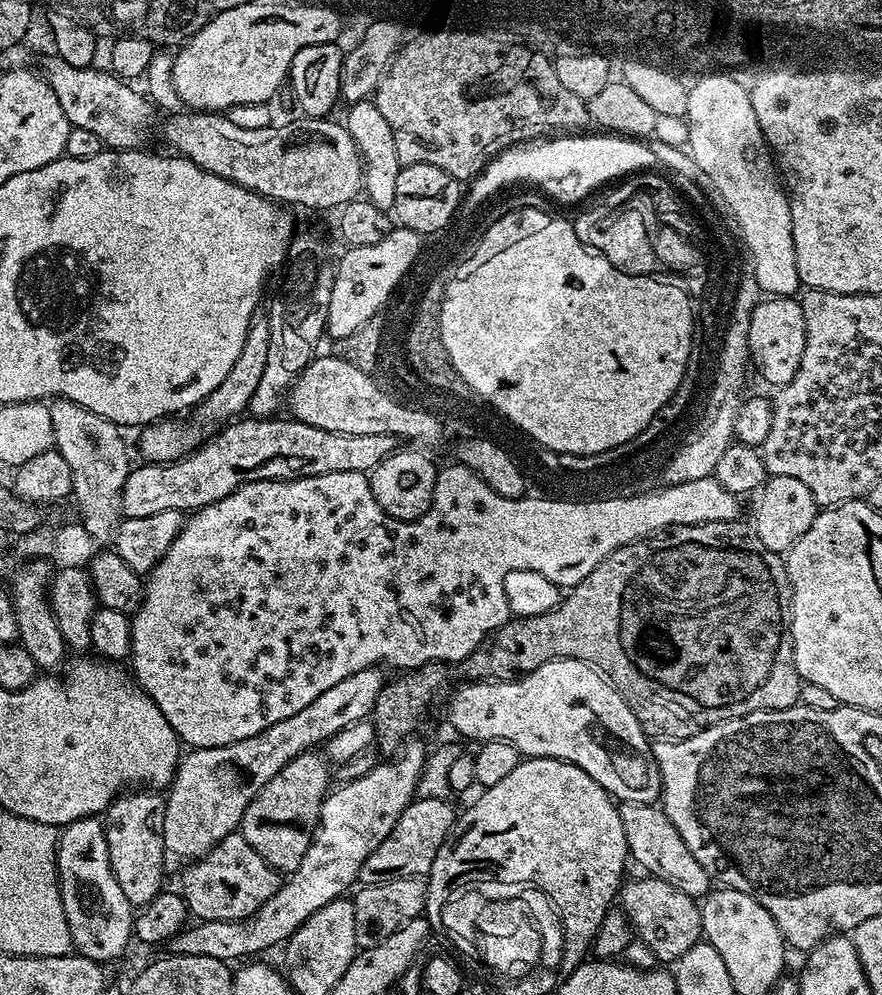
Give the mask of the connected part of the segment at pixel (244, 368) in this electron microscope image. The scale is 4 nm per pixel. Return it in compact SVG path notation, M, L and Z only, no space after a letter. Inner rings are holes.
M253 319L246 334L246 342L242 346L242 354L238 354L230 374L222 378L219 386L205 400L200 401L191 414L183 418L157 420L156 423L143 425L139 429L141 461L150 464L169 464L181 460L183 456L195 452L205 440L209 439L213 429L227 425L247 409L254 390L258 390L258 382L262 382L262 370L266 370L266 358L270 354L270 346L274 343L274 328L260 319ZM184 418L185 420L180 420Z

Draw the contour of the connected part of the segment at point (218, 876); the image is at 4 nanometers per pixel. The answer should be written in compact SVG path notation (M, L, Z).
M239 834L222 838L206 855L187 865L183 872L178 888L188 904L189 913L196 916L197 921L245 920L256 913L282 883L276 869L271 868L262 854Z

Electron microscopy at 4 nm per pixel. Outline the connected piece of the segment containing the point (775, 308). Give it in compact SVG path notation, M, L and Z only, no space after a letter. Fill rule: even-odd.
M786 296L761 299L750 314L748 355L751 363L773 386L788 384L802 362L806 346L806 322L800 309L800 300Z

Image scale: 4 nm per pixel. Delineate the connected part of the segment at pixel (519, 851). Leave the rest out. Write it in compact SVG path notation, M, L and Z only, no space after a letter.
M548 756L521 759L520 764L514 766L506 778L502 778L502 782L483 789L479 794L481 796L465 812L457 815L456 825L449 830L428 871L423 915L429 929L440 928L442 906L450 892L448 883L455 881L459 872L468 867L493 868L506 882L532 884L551 898L564 927L562 972L564 976L574 974L577 966L583 964L589 955L590 945L596 939L604 915L619 897L626 880L624 867L630 864L626 830L622 830L617 801L602 786L598 786L586 770Z

